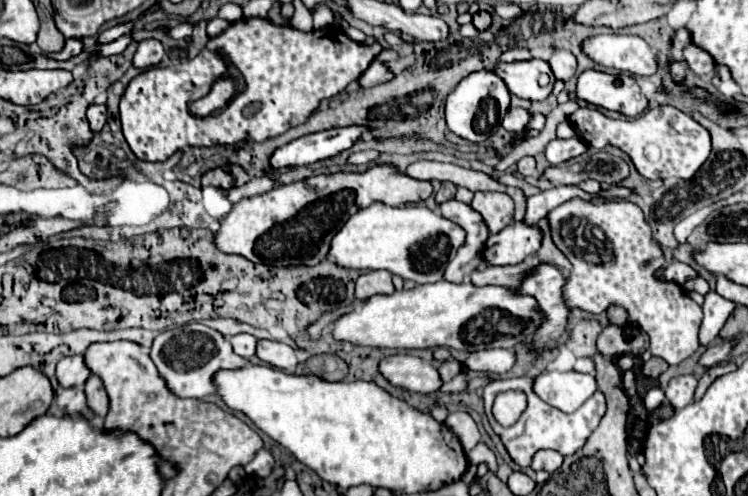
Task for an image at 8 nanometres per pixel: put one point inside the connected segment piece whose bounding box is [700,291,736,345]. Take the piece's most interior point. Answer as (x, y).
(716, 309)

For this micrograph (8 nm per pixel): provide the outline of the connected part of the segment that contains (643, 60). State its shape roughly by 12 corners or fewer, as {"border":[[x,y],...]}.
{"border":[[594,35],[580,43],[592,61],[652,75],[658,57],[636,35]]}

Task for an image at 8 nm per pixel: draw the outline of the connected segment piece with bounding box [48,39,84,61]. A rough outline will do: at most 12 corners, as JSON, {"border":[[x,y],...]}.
{"border":[[68,39],[62,53],[50,53],[58,61],[78,55],[82,39]]}

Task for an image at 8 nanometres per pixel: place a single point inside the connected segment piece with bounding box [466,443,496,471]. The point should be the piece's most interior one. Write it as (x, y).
(480, 453)

